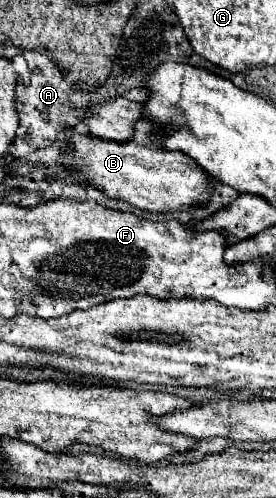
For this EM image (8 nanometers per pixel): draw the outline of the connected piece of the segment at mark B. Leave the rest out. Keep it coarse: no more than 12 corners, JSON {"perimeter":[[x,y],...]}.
{"perimeter":[[67,129],[63,165],[79,183],[143,211],[209,201],[205,171],[181,151]]}

